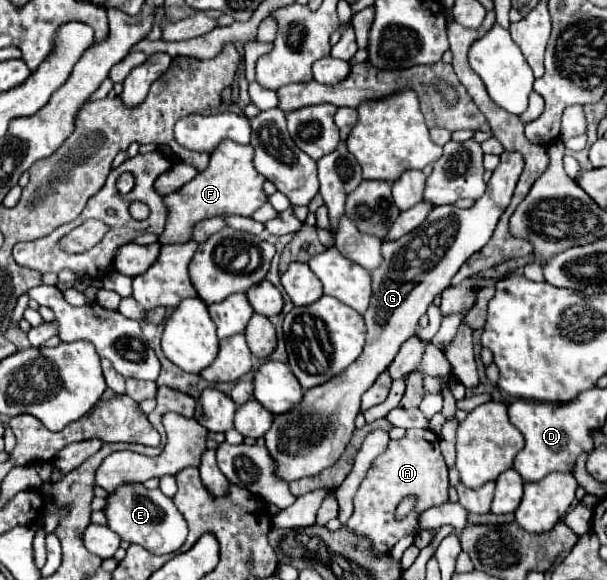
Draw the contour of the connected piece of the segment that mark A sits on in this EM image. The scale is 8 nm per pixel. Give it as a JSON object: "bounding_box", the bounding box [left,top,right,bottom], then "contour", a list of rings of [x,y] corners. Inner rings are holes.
{"bounding_box":[346,429,448,557],"contour":[[[408,429],[406,435],[398,441],[390,441],[388,449],[372,463],[366,479],[360,483],[360,489],[354,495],[354,513],[348,519],[346,527],[370,541],[370,551],[378,557],[388,553],[396,541],[406,535],[412,535],[418,525],[422,511],[442,505],[448,501],[448,467],[440,453],[438,435],[430,429]],[[404,495],[416,495],[416,509],[402,521],[394,519],[394,509]]]}

